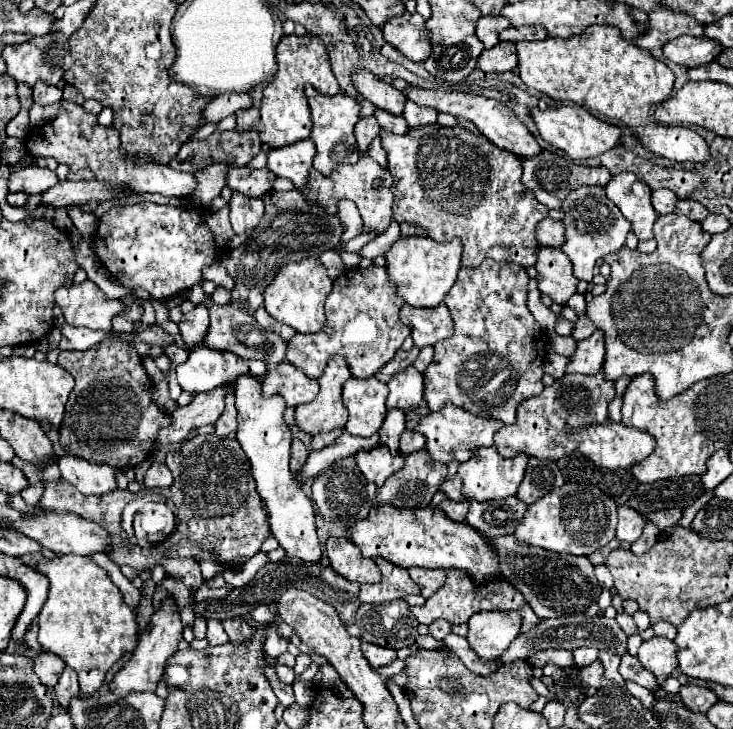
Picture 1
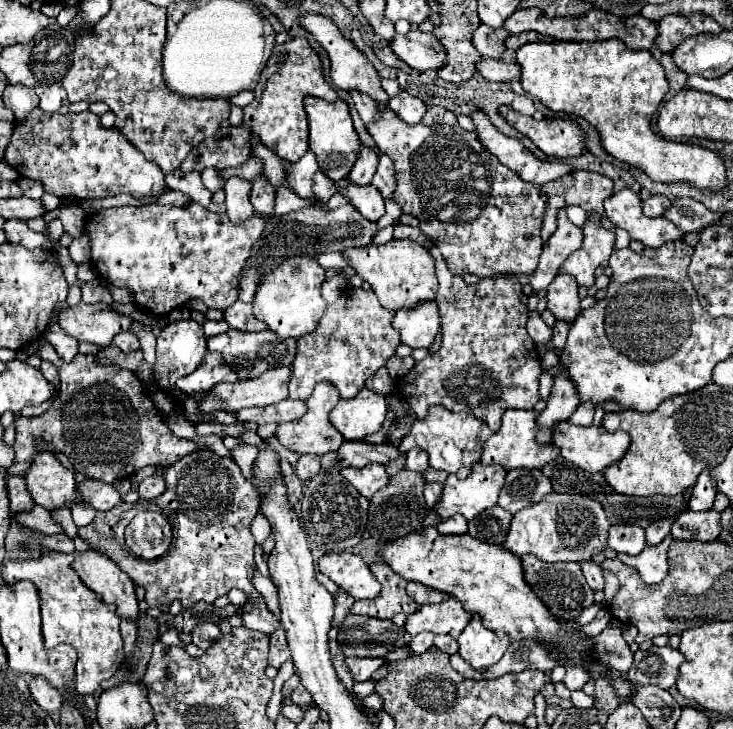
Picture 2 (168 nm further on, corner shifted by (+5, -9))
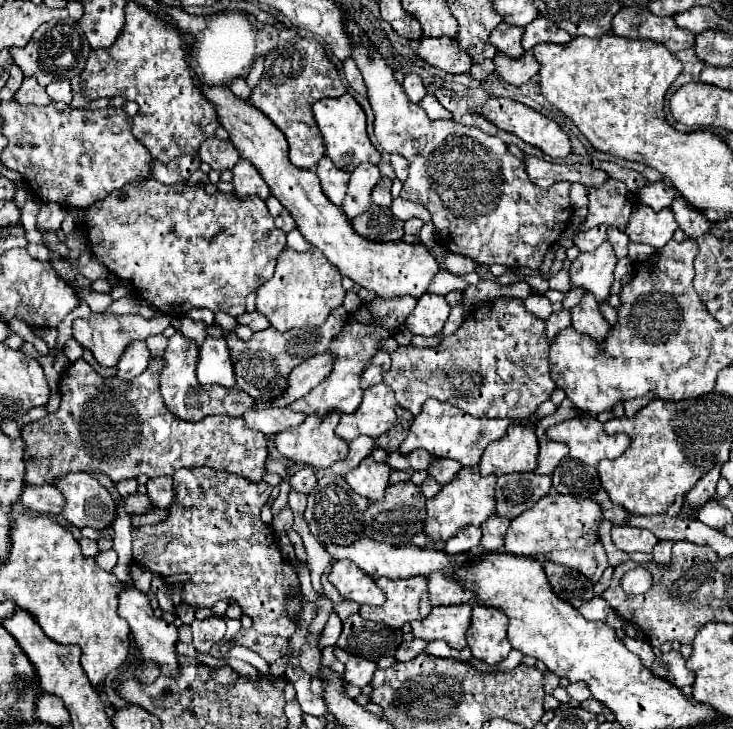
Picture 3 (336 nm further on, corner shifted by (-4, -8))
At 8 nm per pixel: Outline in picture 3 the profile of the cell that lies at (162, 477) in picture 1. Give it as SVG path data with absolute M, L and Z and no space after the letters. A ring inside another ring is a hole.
M168 476L154 477L148 479L148 497L158 509L168 509L174 501L174 483L173 478Z

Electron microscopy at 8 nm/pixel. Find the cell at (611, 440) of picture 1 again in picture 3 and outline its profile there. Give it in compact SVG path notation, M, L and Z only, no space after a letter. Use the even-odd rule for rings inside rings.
M592 415L552 425L546 435L554 441L566 443L570 447L570 457L588 465L598 465L602 459L616 459L630 445L630 437L624 433L606 435L602 423Z

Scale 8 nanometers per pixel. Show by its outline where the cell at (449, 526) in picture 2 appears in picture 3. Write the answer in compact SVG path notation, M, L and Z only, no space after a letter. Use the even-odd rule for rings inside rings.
M466 527L466 529L460 531L454 539L448 539L444 549L446 549L450 555L464 553L464 551L468 551L468 549L478 547L478 545L480 545L480 537L482 537L480 527Z

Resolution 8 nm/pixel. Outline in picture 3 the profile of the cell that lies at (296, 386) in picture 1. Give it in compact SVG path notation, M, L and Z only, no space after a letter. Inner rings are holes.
M254 409L254 411L246 411L246 415L242 415L246 427L256 429L264 435L276 435L284 429L296 427L300 425L306 415L304 413L294 413L292 409Z

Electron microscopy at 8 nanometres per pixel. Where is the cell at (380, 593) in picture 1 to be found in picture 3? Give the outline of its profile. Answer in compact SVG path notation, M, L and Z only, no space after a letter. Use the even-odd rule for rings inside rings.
M410 577L410 579L376 579L376 585L384 591L386 603L380 607L362 605L360 617L368 621L378 621L392 629L400 629L404 623L414 619L424 619L432 603L428 599L428 579L426 577Z

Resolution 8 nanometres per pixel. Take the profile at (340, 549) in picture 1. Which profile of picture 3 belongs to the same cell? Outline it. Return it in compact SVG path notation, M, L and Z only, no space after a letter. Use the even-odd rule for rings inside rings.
M336 561L332 565L328 579L338 589L338 593L348 601L374 607L384 603L384 593L380 591L376 581L370 579L370 575L364 575L364 571L358 569L354 563Z

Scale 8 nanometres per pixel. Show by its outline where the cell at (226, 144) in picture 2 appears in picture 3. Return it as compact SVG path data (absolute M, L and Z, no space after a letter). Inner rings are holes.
M216 137L214 139L206 139L200 145L198 157L202 161L206 161L216 171L232 169L238 163L238 159L240 159L240 155L238 155L238 151L234 149L232 143L222 141L222 139L216 139Z

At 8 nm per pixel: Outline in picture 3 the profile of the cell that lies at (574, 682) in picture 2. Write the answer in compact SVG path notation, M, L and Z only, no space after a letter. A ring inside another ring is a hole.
M570 683L570 685L566 687L566 693L568 693L574 701L578 701L578 703L590 699L590 691L586 689L584 683Z

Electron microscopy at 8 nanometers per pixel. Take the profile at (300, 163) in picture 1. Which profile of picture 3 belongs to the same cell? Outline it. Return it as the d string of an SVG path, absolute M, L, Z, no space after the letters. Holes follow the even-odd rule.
M326 156L320 159L320 163L317 163L316 173L317 176L320 177L324 195L326 195L334 205L340 207L342 201L344 201L344 197L346 197L350 173L338 169Z

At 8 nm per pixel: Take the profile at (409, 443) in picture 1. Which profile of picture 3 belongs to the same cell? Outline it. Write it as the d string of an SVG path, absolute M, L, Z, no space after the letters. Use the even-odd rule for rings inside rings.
M438 459L438 461L432 463L432 467L430 467L428 473L434 475L438 483L446 485L446 483L450 483L450 481L456 479L456 475L458 475L460 469L462 469L462 465L454 463L452 459Z

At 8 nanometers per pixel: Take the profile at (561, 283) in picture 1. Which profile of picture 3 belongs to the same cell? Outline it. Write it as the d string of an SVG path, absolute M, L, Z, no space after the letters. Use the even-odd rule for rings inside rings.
M586 293L582 297L582 301L572 309L572 327L580 333L590 335L598 343L598 347L602 349L602 343L610 331L610 325L602 317L594 295Z

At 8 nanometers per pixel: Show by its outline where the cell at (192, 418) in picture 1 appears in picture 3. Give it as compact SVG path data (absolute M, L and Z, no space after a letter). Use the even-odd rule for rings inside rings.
M318 353L310 359L306 359L290 373L286 393L276 401L266 403L266 407L288 407L292 401L304 397L318 383L322 383L322 379L326 379L326 375L330 375L332 365L334 365L334 355L330 355L330 353Z

